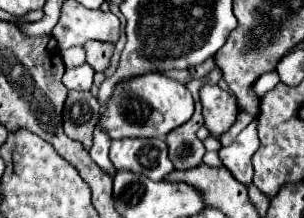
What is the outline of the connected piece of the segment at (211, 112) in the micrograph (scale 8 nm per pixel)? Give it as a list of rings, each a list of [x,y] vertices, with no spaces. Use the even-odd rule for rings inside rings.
[[[204,85],[200,89],[200,101],[202,101],[202,113],[204,113],[204,125],[210,131],[210,135],[220,137],[226,133],[238,117],[238,105],[236,99],[222,91],[218,85]]]

